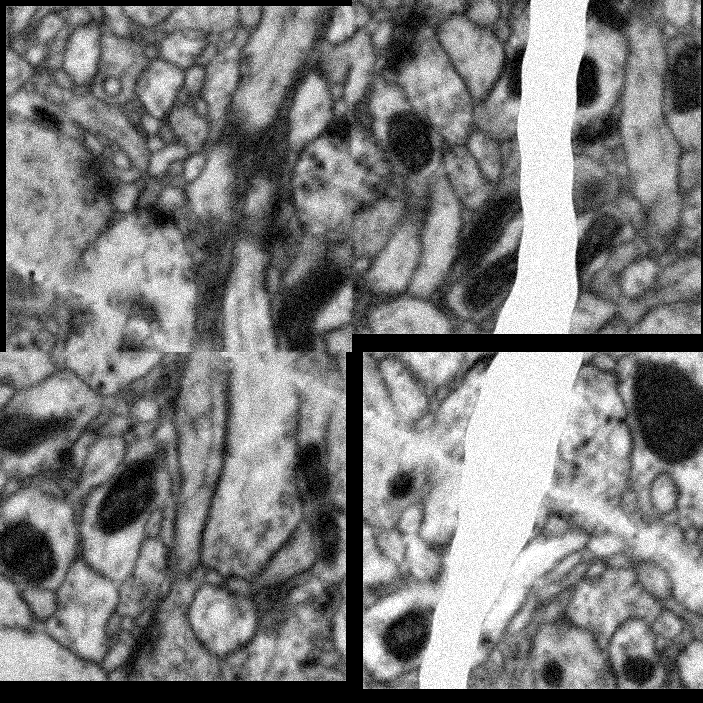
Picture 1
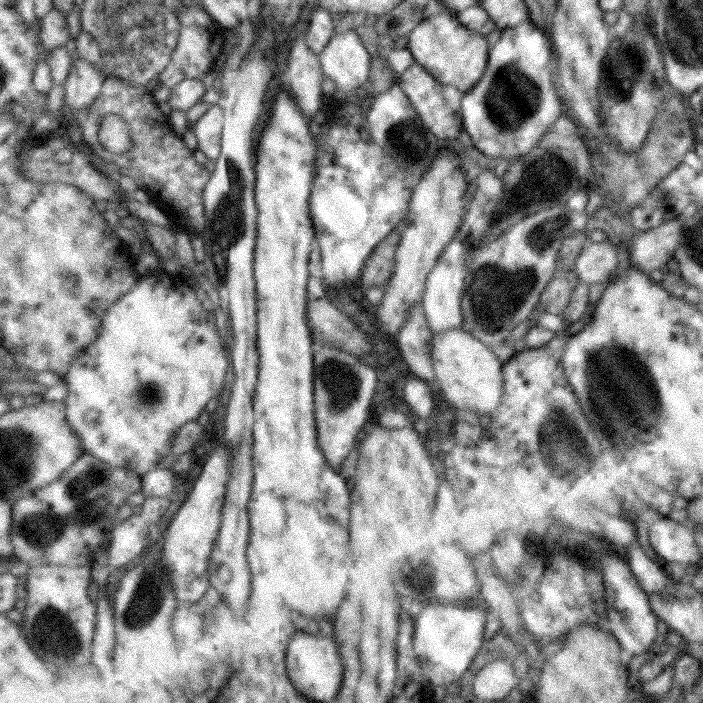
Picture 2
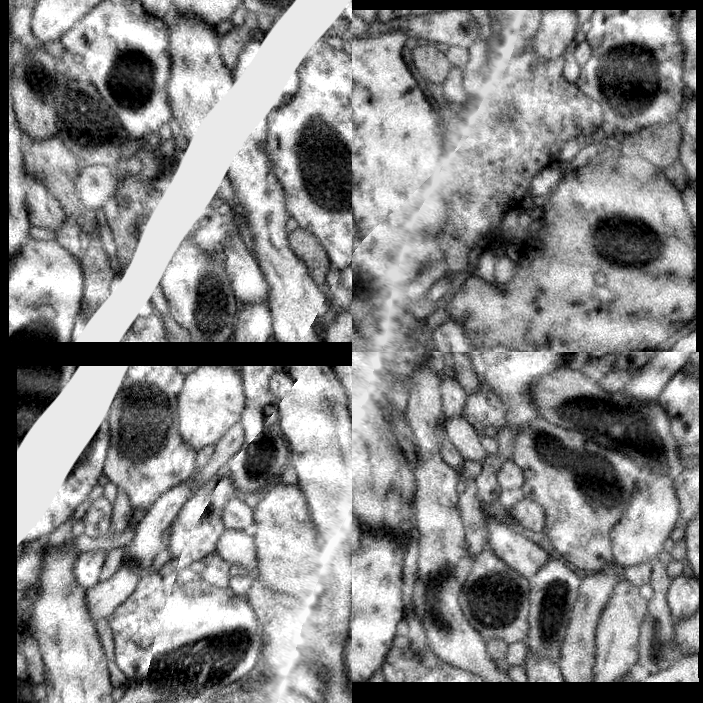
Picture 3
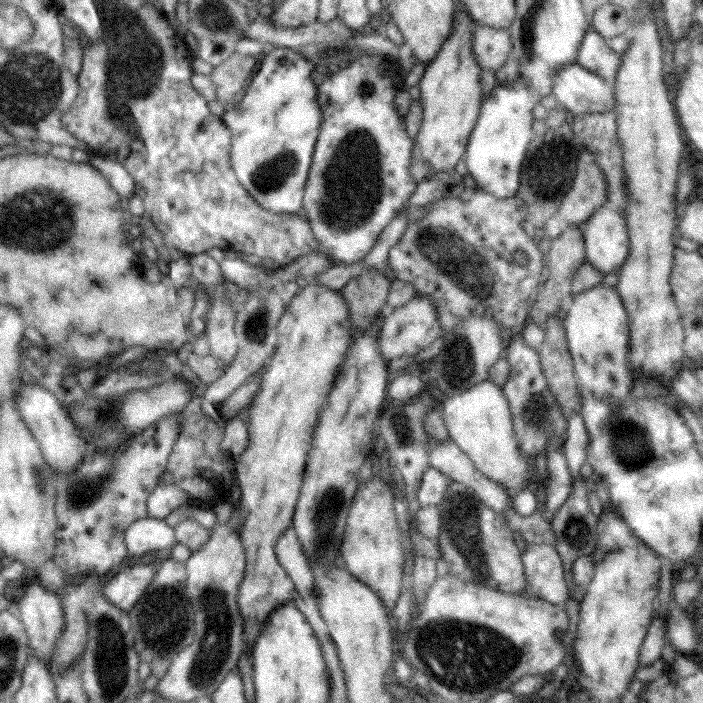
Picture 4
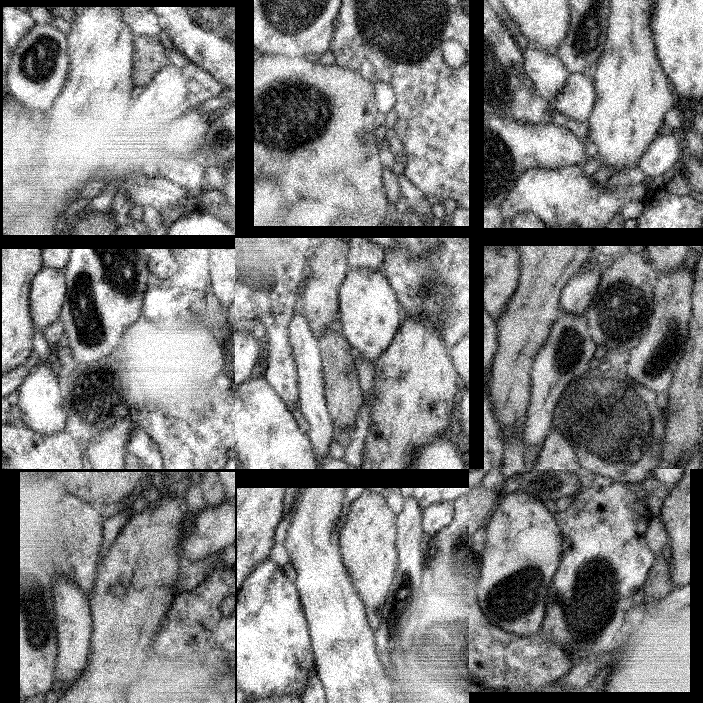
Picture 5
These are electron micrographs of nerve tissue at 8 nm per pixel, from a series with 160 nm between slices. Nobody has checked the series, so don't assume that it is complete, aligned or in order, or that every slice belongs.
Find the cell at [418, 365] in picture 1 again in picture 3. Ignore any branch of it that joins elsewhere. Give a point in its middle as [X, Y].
[209, 401]

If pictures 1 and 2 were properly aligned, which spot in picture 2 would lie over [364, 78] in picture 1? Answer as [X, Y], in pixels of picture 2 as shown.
[357, 99]

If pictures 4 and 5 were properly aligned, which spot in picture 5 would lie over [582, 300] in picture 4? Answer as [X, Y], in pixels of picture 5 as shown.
[352, 295]

